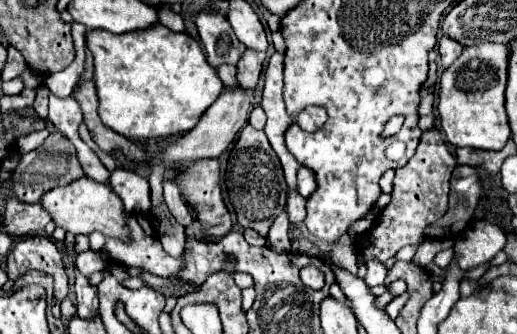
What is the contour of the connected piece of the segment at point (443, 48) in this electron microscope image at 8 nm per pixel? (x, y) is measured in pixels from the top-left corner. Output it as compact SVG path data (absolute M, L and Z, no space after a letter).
M442 36L440 42L438 42L438 50L440 50L440 56L442 56L442 68L448 68L464 50L464 46L448 36Z

